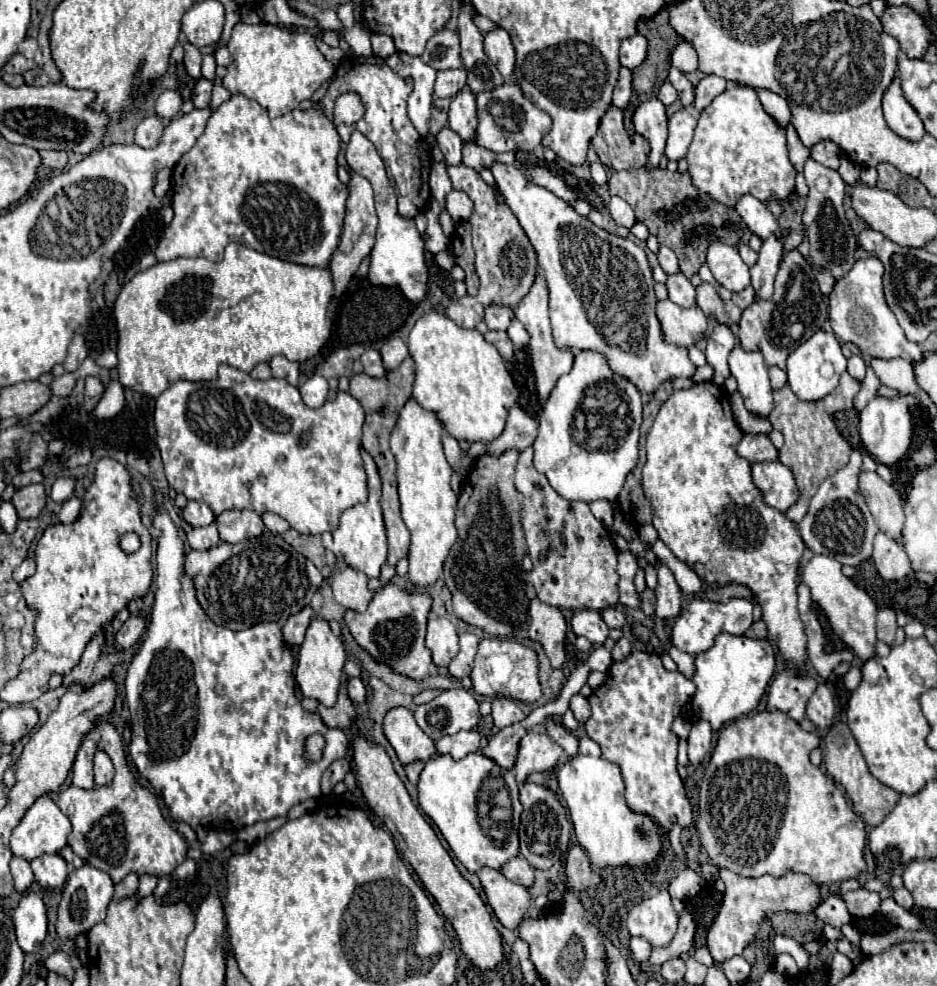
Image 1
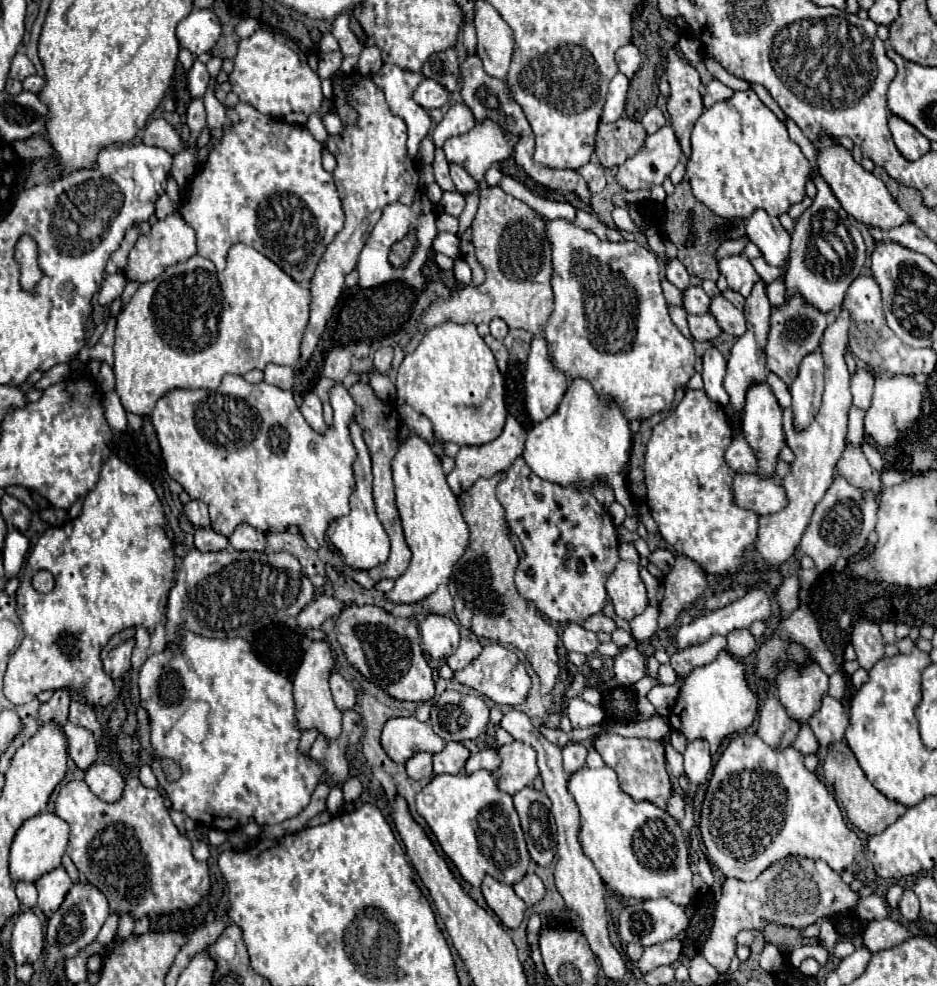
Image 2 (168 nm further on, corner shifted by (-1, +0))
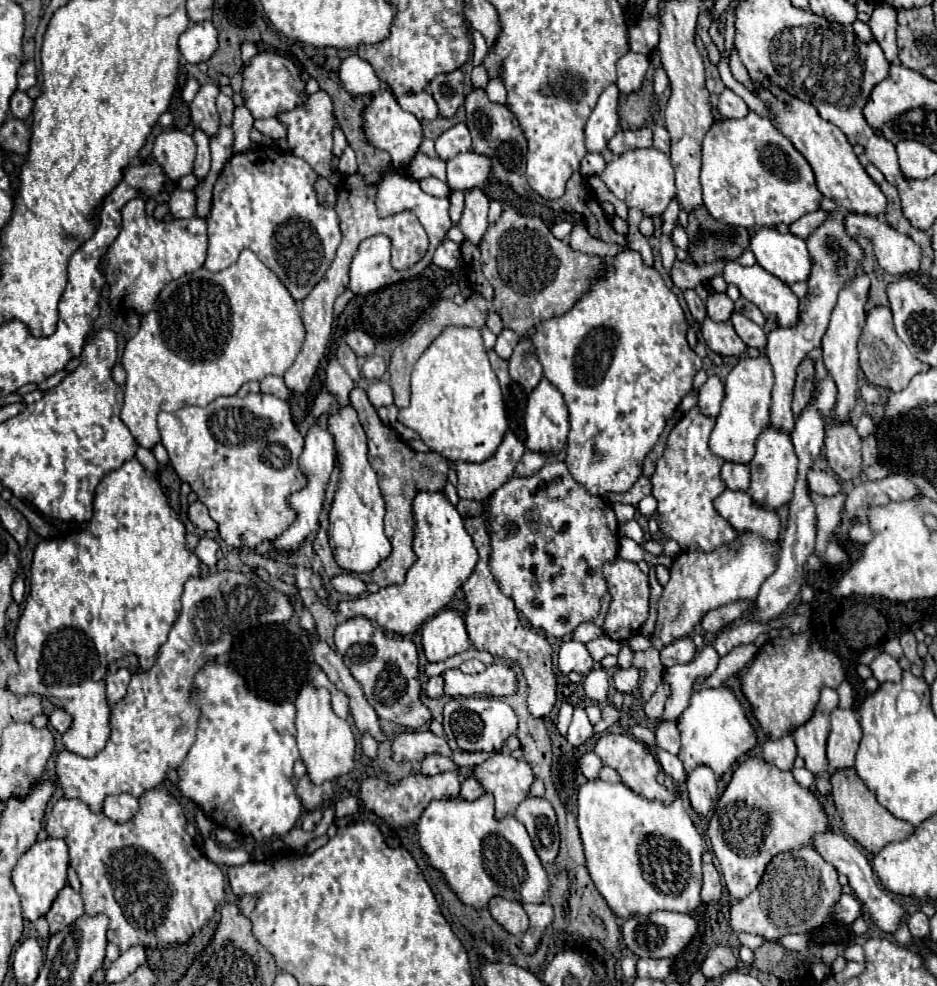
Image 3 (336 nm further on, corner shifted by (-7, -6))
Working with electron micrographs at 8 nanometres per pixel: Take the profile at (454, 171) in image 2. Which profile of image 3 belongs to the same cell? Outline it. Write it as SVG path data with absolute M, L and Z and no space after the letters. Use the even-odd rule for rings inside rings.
M472 188L464 192L464 196L466 196L466 206L458 222L458 228L462 230L468 242L472 242L474 246L480 246L488 230L488 198L480 188Z

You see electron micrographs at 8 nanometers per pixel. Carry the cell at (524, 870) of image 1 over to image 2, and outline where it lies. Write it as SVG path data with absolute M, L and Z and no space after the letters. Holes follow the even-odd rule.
M528 872L520 882L516 882L514 886L514 892L528 904L528 906L532 906L532 904L536 904L538 900L542 900L542 896L544 896L544 884L542 884L542 880L534 874L534 872Z

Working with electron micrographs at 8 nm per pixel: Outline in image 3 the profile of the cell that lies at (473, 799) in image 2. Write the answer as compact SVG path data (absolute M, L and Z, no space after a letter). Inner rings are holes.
M482 794L476 802L466 802L460 798L432 800L422 812L416 830L418 830L420 848L426 854L430 866L442 874L442 880L450 886L450 890L460 898L462 904L480 910L480 908L488 908L488 902L494 896L502 896L520 904L524 902L542 904L544 898L548 896L550 880L540 858L532 850L532 842L526 828L514 816L496 820L492 794Z

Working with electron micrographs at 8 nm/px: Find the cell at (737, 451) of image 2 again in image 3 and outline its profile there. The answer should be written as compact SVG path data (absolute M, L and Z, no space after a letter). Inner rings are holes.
M726 462L720 470L720 478L724 480L728 490L742 490L746 492L750 486L750 468L748 464L732 464Z

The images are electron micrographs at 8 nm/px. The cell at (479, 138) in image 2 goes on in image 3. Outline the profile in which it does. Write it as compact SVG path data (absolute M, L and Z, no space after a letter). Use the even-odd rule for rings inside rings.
M472 150L464 152L446 162L446 184L450 190L468 190L468 188L484 188L488 182L492 166L484 156L476 156Z

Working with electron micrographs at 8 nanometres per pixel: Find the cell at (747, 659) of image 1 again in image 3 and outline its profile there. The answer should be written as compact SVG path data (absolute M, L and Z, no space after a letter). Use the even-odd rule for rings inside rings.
M704 688L694 692L690 706L678 718L678 728L682 734L678 758L682 760L686 774L690 774L696 766L710 766L716 780L720 780L740 756L756 746L754 728L730 688Z

